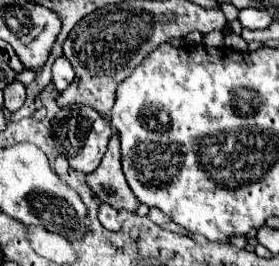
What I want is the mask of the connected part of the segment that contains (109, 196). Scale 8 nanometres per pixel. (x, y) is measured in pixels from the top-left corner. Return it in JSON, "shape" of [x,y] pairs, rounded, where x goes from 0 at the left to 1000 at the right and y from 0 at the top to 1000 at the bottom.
{"shape":[[[401,508],[387,538],[387,568],[351,620],[344,643],[315,658],[323,711],[351,733],[358,756],[387,763],[416,793],[466,793],[487,801],[495,748],[480,741],[473,711],[459,703],[437,628],[430,628],[430,530],[423,508]]]}

